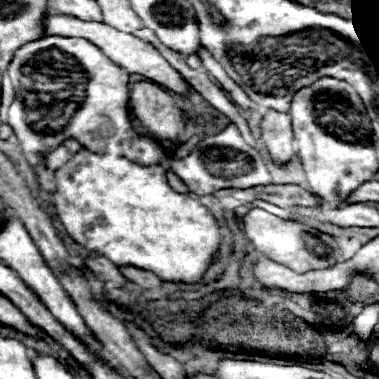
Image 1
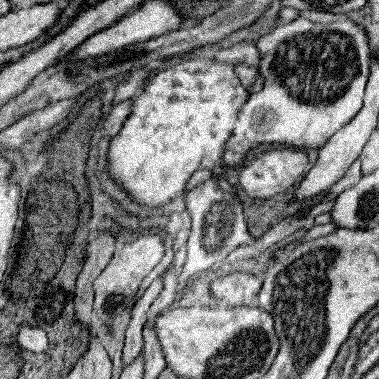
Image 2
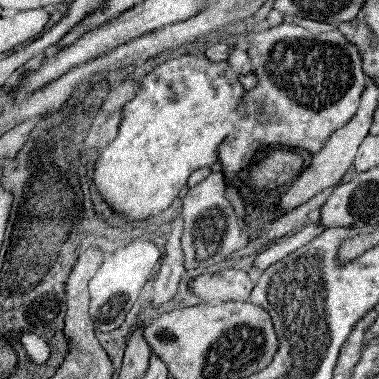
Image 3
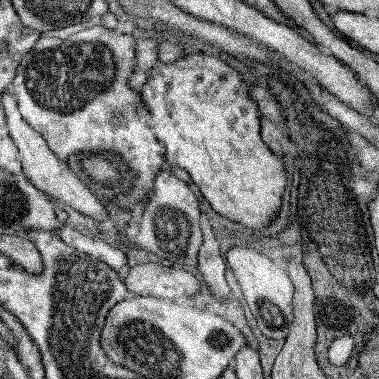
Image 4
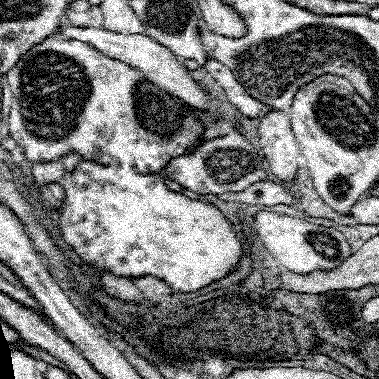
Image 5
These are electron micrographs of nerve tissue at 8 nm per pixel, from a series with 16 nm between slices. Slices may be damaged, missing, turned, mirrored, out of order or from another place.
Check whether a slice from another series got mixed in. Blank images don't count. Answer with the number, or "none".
none

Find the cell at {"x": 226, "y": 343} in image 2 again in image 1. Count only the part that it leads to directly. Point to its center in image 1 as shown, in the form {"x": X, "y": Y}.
{"x": 334, "y": 138}

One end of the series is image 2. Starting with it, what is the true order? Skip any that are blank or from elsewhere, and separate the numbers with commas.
2, 1, 3, 4, 5

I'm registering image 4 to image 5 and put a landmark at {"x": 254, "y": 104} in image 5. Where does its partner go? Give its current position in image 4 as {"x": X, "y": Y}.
{"x": 115, "y": 265}

